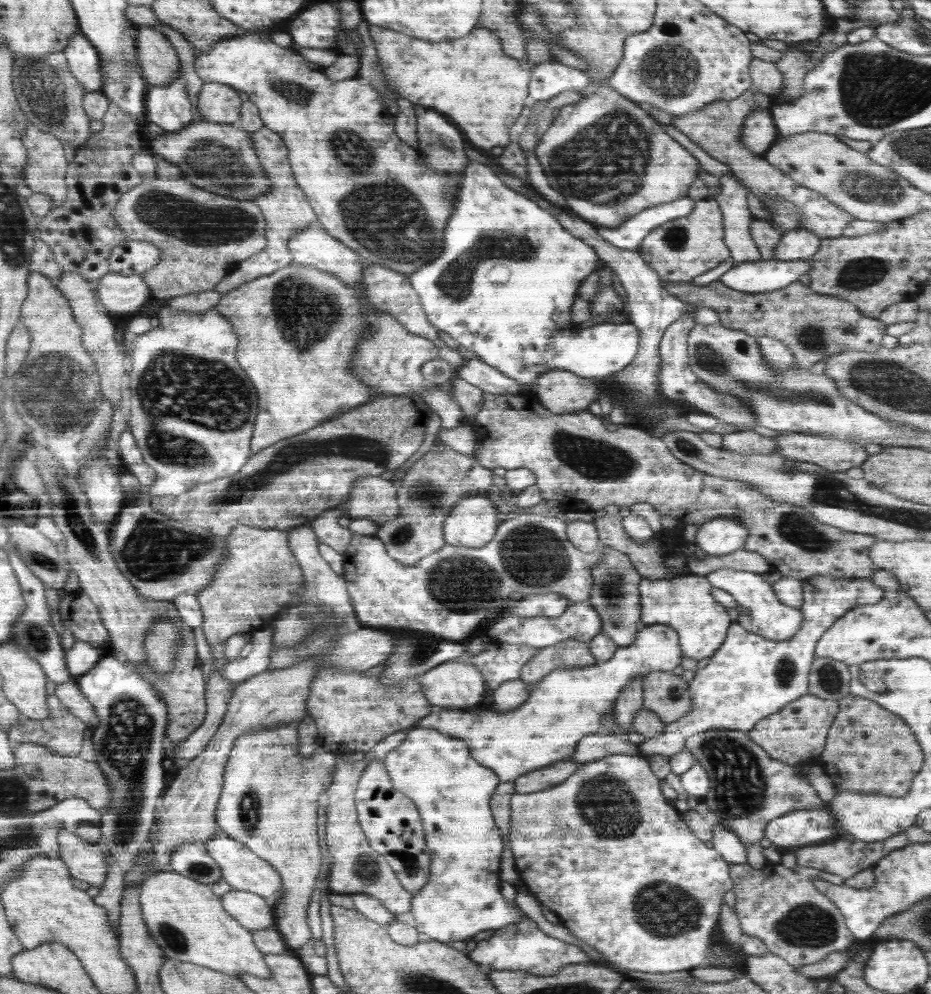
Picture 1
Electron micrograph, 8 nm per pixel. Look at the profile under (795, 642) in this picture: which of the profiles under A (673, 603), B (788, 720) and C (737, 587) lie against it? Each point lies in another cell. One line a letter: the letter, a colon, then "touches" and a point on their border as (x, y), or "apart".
A: touches (723, 640)
B: touches (776, 711)
C: touches (772, 639)

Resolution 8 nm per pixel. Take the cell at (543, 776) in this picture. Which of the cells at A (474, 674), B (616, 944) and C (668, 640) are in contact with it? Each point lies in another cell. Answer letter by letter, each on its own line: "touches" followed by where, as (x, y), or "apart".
A: apart
B: touches (548, 787)
C: touches (544, 766)

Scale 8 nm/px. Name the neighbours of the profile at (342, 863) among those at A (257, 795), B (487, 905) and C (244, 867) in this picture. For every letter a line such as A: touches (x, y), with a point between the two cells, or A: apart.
A: touches (333, 775)
B: touches (396, 745)
C: apart

